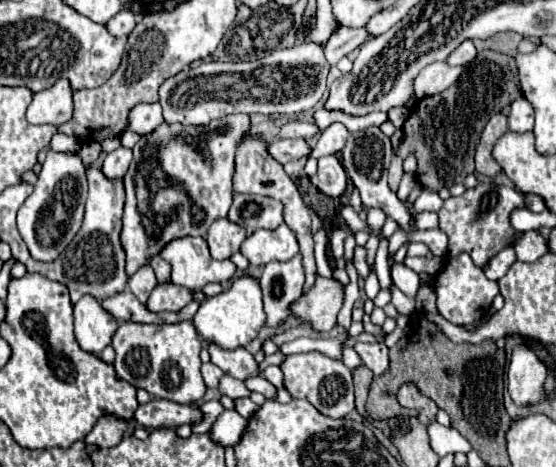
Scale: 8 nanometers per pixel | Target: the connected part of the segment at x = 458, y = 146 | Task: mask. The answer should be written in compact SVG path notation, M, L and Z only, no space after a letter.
M494 50L478 52L478 56L464 66L454 86L436 96L422 98L412 106L412 112L408 114L402 126L404 132L402 144L400 148L394 150L392 164L388 170L390 188L394 192L398 190L402 176L402 158L406 158L408 154L416 154L418 158L416 178L426 190L438 192L442 186L450 188L452 184L462 182L468 174L474 172L474 150L486 122L520 96L522 94L514 58Z

